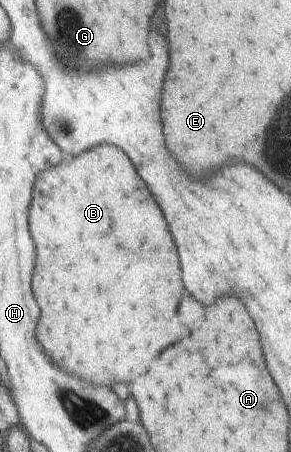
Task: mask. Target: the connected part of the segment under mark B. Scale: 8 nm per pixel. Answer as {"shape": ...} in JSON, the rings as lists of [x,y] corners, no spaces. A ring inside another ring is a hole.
{"shape":[[[96,145],[96,149],[90,149],[88,153],[82,153],[78,157],[72,157],[70,161],[62,161],[62,165],[56,165],[54,169],[44,169],[39,173],[34,184],[31,204],[29,207],[28,221],[34,245],[36,245],[37,260],[32,274],[32,293],[40,309],[38,327],[36,327],[36,341],[42,345],[44,353],[52,359],[54,365],[58,365],[62,371],[82,377],[94,385],[128,385],[128,381],[136,381],[160,353],[168,345],[176,343],[176,325],[172,325],[172,317],[176,317],[176,307],[180,305],[180,299],[184,297],[184,287],[180,279],[180,263],[176,245],[170,237],[168,225],[164,221],[164,215],[154,201],[152,193],[136,173],[130,159],[112,145]]]}

